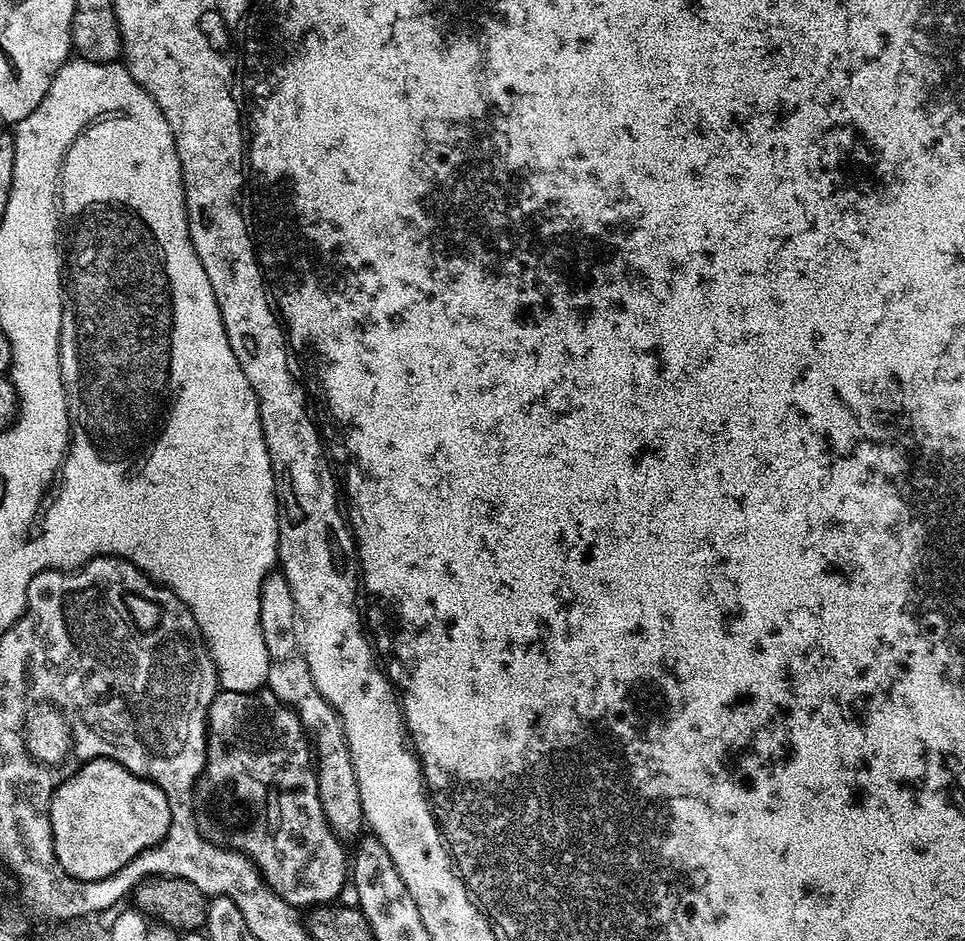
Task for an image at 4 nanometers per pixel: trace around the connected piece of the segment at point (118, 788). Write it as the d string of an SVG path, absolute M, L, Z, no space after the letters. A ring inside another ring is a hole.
M92 759L53 789L48 799L56 861L80 881L114 875L138 853L160 844L169 832L172 815L166 794L114 759Z

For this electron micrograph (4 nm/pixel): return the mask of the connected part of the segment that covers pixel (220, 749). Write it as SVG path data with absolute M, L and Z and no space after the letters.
M223 690L217 691L216 697L212 700L212 705L210 706L210 710L208 711L208 763L206 765L206 781L208 780L208 784L212 787L212 796L216 799L216 820L220 823L220 836L219 839L223 841L227 847L235 848L238 852L243 852L245 856L248 857L249 860L255 864L256 869L260 872L261 876L264 878L265 884L269 884L269 886L274 890L274 894L278 894L281 898L287 902L287 904L291 904L293 908L297 910L311 910L322 904L330 904L333 903L337 899L336 896L340 891L343 890L344 884L346 888L346 881L350 876L350 864L346 859L344 860L344 848L342 845L341 837L337 836L335 832L333 832L332 828L326 822L326 814L322 814L322 802L318 798L318 782L316 781L316 769L314 767L314 752L310 747L309 737L306 735L304 731L304 727L300 724L300 717L296 715L295 712L292 711L291 708L287 708L281 700L278 699L277 696L273 692L269 692L267 690L257 691L255 694L251 692L226 692Z

